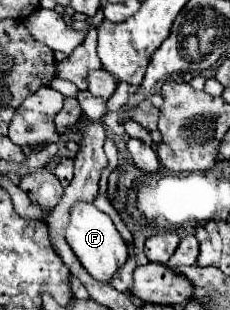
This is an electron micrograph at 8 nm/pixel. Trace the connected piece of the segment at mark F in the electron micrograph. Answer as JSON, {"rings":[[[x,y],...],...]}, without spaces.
{"rings":[[[79,202],[71,210],[71,220],[65,230],[65,238],[67,238],[69,246],[73,248],[73,252],[77,254],[83,268],[99,282],[109,284],[113,280],[113,276],[117,274],[117,270],[129,260],[129,248],[123,242],[123,238],[119,236],[113,220],[105,212],[97,210],[93,204]]]}

